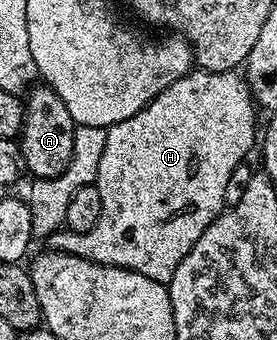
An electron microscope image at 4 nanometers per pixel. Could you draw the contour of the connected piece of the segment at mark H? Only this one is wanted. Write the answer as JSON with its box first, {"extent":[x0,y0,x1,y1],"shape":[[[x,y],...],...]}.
{"extent":[49,68,257,282],"shape":[[[196,68],[194,71],[186,73],[181,79],[177,79],[177,83],[165,87],[165,91],[161,91],[161,95],[157,95],[145,108],[137,111],[137,115],[129,115],[129,119],[125,119],[107,130],[108,138],[105,140],[105,149],[101,154],[100,166],[97,169],[94,182],[97,191],[101,195],[101,219],[97,221],[93,228],[84,233],[55,232],[49,238],[50,248],[57,253],[72,253],[81,259],[89,259],[98,265],[112,265],[129,271],[137,271],[154,281],[170,282],[173,271],[177,271],[181,259],[185,259],[185,255],[189,255],[189,251],[193,251],[197,239],[201,239],[201,235],[205,235],[207,228],[223,212],[225,208],[223,204],[225,187],[228,186],[229,175],[233,174],[233,169],[238,164],[248,160],[247,152],[254,145],[256,148],[255,113],[257,114],[257,109],[253,104],[251,91],[247,87],[246,80],[238,72],[207,73],[203,69]]]}

